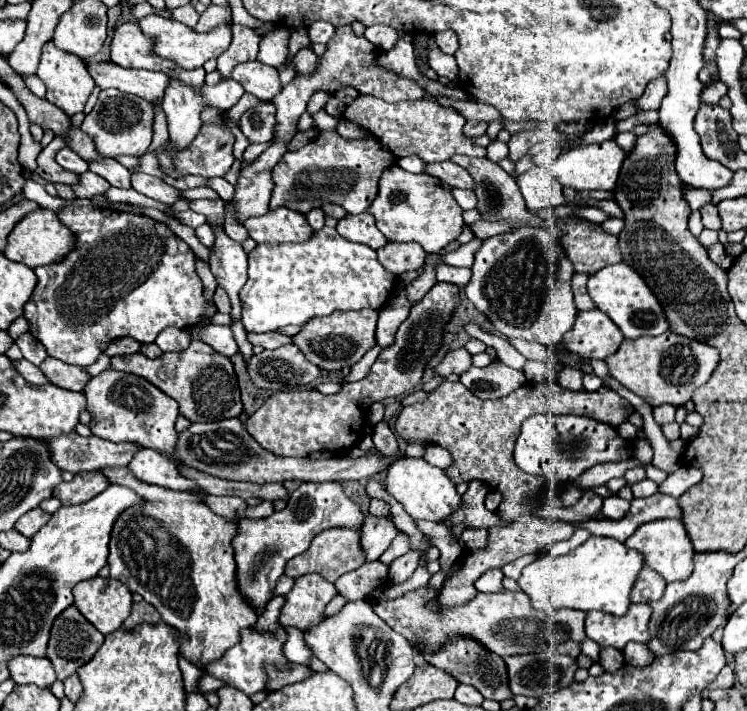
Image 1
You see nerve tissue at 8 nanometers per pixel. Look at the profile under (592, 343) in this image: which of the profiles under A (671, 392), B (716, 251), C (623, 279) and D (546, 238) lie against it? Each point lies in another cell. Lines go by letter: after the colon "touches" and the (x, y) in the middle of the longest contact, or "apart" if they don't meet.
A: touches (615, 351)
B: apart
C: touches (611, 320)
D: touches (570, 328)

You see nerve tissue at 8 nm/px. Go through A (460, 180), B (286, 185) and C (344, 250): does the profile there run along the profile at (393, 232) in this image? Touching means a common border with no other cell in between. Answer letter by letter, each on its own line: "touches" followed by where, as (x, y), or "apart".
A: touches (439, 178)
B: touches (378, 187)
C: apart

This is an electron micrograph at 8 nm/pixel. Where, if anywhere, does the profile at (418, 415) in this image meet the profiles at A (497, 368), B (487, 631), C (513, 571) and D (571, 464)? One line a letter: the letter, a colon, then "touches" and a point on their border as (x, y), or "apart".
A: touches (489, 399)
B: touches (447, 607)
C: touches (519, 557)
D: touches (553, 414)

